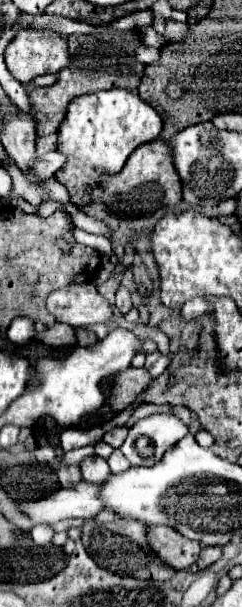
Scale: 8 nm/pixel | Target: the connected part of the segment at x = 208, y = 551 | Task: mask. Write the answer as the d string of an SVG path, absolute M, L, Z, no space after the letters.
M206 546L206 548L202 548L200 558L198 558L198 568L200 568L200 570L208 568L208 566L214 564L220 556L222 556L222 548L220 548L220 546Z

